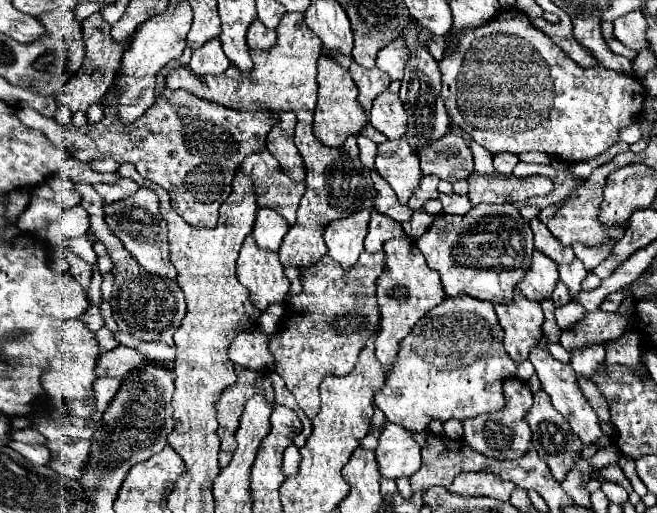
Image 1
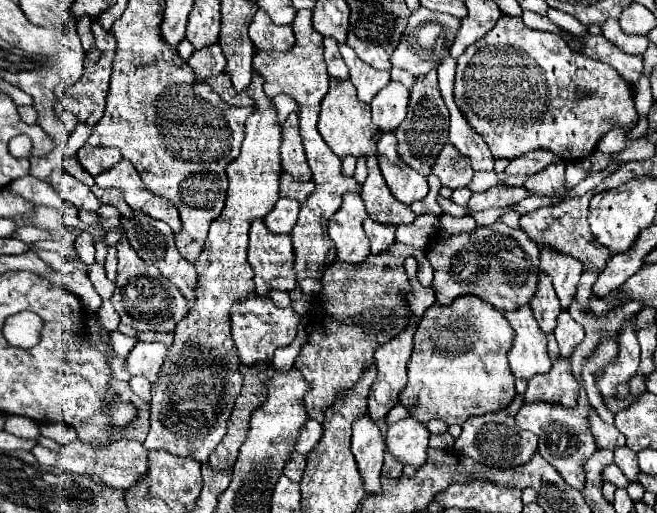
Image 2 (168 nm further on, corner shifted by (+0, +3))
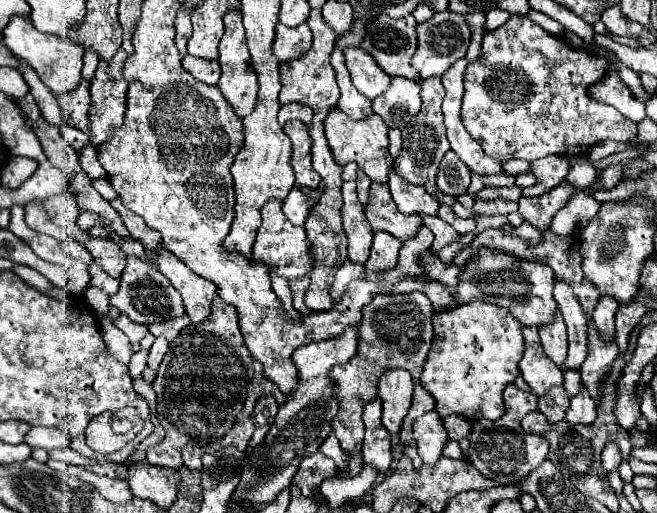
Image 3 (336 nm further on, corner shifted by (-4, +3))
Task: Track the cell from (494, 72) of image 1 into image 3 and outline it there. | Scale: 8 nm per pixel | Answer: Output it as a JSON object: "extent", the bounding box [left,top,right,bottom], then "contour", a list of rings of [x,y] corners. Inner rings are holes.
{"extent":[461,16,637,162],"contour":[[[511,16],[507,24],[485,32],[481,44],[481,58],[471,62],[465,70],[465,96],[461,120],[467,132],[481,144],[483,152],[499,162],[511,158],[537,160],[549,154],[571,158],[603,140],[629,142],[637,134],[637,122],[625,118],[619,110],[587,98],[587,88],[597,84],[607,70],[607,62],[585,50],[571,48],[559,36],[547,34],[527,16]]]}

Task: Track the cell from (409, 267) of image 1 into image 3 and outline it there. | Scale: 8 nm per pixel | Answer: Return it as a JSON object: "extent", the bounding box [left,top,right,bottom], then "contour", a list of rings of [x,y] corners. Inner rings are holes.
{"extent":[379,368,413,432],"contour":[[[385,368],[379,380],[379,398],[383,402],[383,426],[389,432],[399,432],[401,420],[411,406],[413,378],[403,368]]]}

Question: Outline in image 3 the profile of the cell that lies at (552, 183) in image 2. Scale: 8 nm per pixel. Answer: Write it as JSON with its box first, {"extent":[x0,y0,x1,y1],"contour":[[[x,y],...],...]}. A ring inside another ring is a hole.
{"extent":[519,182,577,232],"contour":[[[561,182],[553,190],[533,196],[533,198],[521,198],[519,200],[519,212],[523,218],[531,224],[535,224],[541,232],[545,232],[551,226],[553,216],[577,194],[577,188],[569,182]]]}

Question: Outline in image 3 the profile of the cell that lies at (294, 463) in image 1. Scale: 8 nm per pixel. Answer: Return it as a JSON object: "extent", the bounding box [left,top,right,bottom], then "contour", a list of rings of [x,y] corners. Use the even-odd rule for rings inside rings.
{"extent":[293,452,337,496],"contour":[[[315,452],[311,454],[309,458],[305,458],[301,464],[299,464],[299,470],[293,478],[293,484],[299,486],[299,490],[305,494],[305,496],[311,496],[311,492],[325,480],[325,478],[331,478],[335,476],[337,472],[337,466],[331,458],[323,456],[321,452]]]}

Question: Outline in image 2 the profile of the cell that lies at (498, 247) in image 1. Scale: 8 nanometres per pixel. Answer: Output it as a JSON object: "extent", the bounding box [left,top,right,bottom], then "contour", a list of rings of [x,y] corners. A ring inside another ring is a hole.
{"extent":[425,222,539,312],"contour":[[[495,222],[487,228],[477,228],[473,234],[439,234],[425,250],[433,270],[435,302],[441,306],[451,304],[455,298],[473,294],[501,312],[517,310],[531,302],[539,282],[539,248],[535,242],[515,228]]]}

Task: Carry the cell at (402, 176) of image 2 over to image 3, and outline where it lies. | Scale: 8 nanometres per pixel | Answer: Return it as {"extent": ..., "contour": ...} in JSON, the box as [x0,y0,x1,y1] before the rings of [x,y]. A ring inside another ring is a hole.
{"extent":[389,170,439,214],"contour":[[[391,170],[389,188],[399,212],[403,214],[437,214],[439,210],[439,202],[423,190],[423,186],[407,184],[407,180],[397,176],[395,170]]]}

